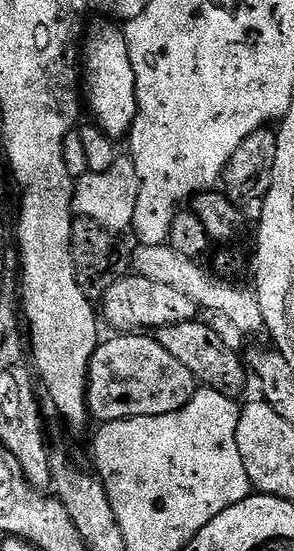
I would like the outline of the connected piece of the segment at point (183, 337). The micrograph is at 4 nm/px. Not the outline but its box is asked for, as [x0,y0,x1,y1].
[156,321,248,400]

